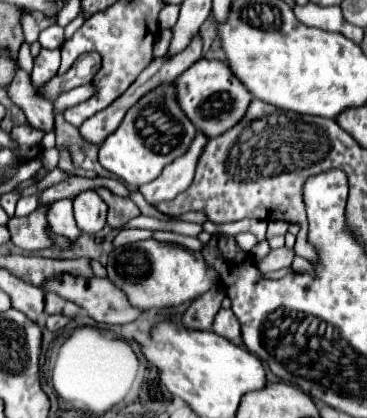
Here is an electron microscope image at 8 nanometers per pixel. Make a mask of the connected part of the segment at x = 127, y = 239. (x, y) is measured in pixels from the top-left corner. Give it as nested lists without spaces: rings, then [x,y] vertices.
[[[126,228],[126,230],[120,230],[118,236],[114,238],[112,246],[118,248],[118,246],[124,246],[124,244],[130,244],[130,242],[136,242],[136,240],[146,240],[152,236],[152,230],[132,230],[132,228]]]

